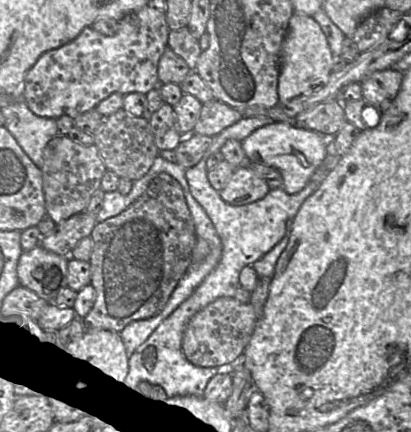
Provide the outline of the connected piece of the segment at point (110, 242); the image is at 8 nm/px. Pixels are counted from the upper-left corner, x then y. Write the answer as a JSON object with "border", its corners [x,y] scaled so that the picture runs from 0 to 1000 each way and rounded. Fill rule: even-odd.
{"border":[[[404,400],[377,410],[350,447],[290,498],[236,516],[217,549],[224,556],[219,660],[231,671],[231,697],[200,738],[202,771],[292,771],[319,745],[363,738],[392,725],[467,609],[467,581],[479,556],[443,433]]]}

